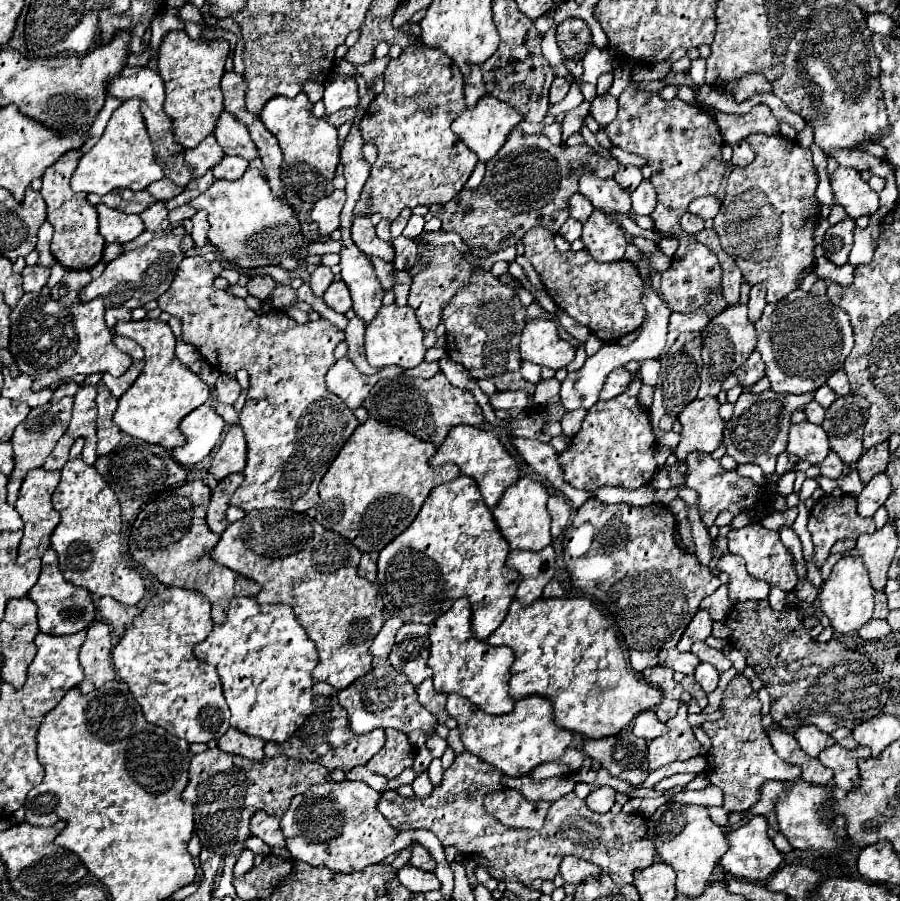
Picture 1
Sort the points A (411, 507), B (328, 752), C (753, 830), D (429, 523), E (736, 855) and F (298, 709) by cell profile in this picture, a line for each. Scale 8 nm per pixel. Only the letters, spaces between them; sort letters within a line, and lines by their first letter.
A
B
C E
D
F

